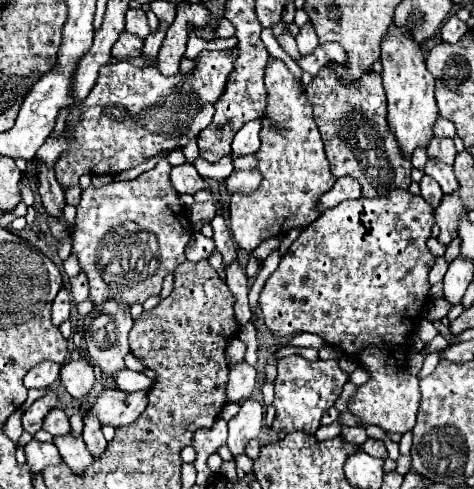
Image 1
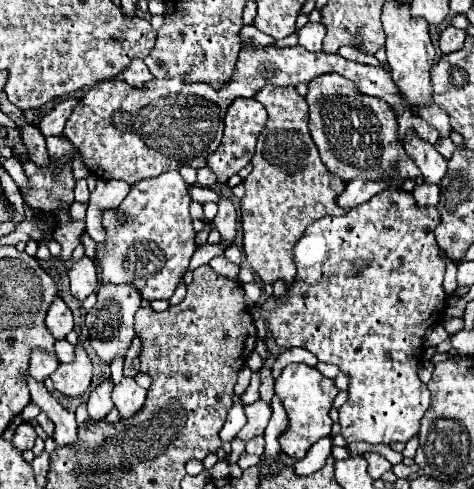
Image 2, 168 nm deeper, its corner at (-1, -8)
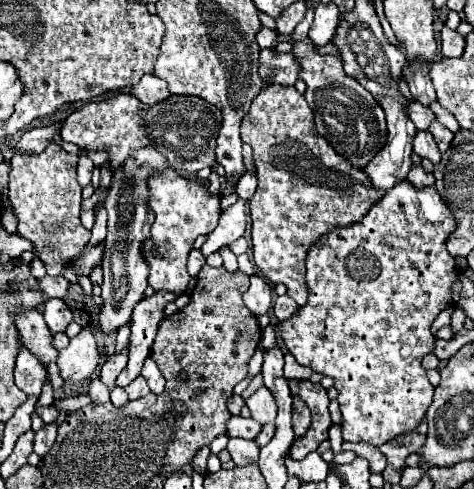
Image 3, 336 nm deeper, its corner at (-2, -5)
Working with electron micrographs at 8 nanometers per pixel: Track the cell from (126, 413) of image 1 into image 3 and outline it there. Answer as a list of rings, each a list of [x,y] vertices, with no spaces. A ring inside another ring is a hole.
[[[136,377],[128,387],[126,387],[126,393],[130,399],[140,399],[140,397],[146,397],[150,393],[148,385],[146,385],[146,379],[144,377]]]

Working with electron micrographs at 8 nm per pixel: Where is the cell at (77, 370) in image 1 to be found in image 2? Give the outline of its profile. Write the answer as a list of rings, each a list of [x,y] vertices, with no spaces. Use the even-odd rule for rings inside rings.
[[[81,344],[75,346],[75,360],[69,364],[59,364],[59,368],[51,374],[55,390],[65,396],[83,396],[91,384],[93,364]]]

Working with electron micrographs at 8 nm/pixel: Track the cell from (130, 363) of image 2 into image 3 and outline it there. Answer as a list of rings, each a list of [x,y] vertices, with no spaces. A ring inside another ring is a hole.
[[[168,291],[154,293],[152,297],[142,299],[132,313],[130,321],[130,345],[128,345],[128,365],[118,375],[116,385],[126,387],[130,381],[134,381],[140,375],[140,369],[144,365],[144,359],[150,353],[152,341],[156,337],[156,329],[160,319],[164,317],[164,305],[168,301],[174,301],[176,295]]]

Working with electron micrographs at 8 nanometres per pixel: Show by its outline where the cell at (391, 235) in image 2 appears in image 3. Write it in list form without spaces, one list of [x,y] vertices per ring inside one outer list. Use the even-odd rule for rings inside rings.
[[[402,181],[388,189],[362,221],[334,227],[308,249],[308,303],[298,307],[296,315],[280,321],[278,331],[298,363],[334,379],[334,387],[340,391],[344,441],[366,441],[378,447],[396,435],[416,431],[422,423],[434,393],[422,367],[422,357],[434,349],[432,321],[452,305],[450,283],[458,275],[454,257],[444,245],[454,229],[454,217],[434,187],[426,189],[422,205],[418,189]]]

